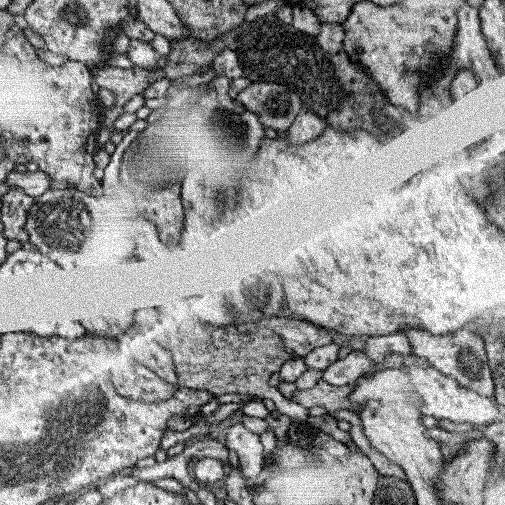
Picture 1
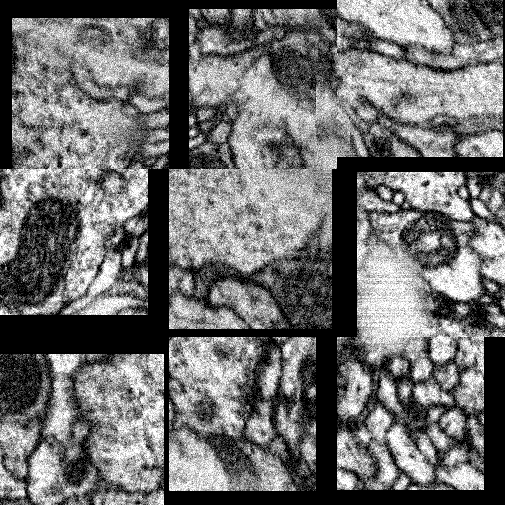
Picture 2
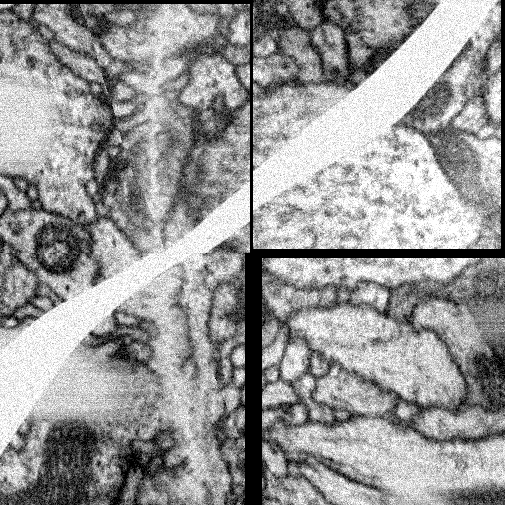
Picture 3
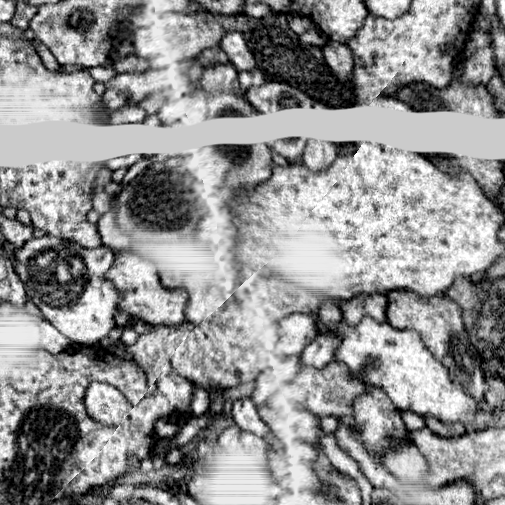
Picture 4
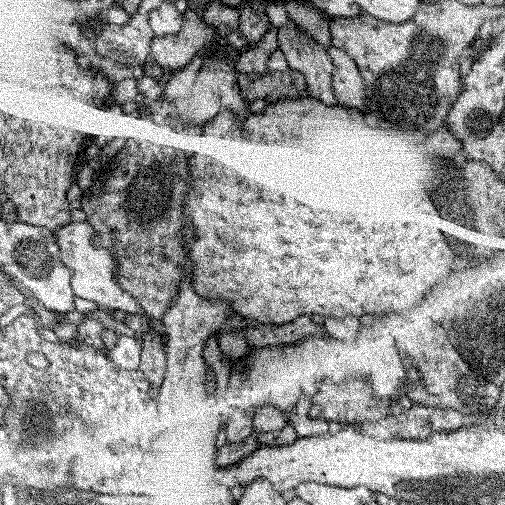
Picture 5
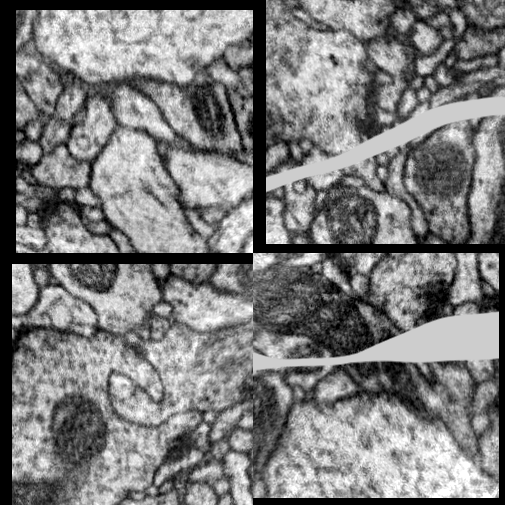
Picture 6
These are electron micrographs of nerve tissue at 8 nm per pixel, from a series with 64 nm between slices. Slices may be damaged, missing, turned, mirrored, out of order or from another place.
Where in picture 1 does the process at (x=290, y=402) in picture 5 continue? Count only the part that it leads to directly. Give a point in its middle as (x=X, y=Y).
(x=320, y=359)

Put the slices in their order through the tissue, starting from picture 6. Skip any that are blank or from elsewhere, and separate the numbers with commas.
6, 1, 4, 2, 3, 5

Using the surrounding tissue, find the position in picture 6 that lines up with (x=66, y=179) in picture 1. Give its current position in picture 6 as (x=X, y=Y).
(x=347, y=174)

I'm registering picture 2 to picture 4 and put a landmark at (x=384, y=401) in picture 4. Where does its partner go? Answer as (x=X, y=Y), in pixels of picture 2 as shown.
(x=371, y=36)

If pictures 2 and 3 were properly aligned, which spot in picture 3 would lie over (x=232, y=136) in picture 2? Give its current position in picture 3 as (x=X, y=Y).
(x=187, y=95)

